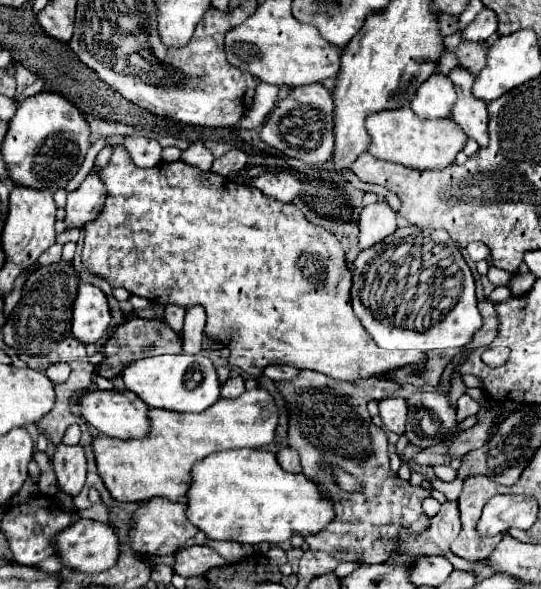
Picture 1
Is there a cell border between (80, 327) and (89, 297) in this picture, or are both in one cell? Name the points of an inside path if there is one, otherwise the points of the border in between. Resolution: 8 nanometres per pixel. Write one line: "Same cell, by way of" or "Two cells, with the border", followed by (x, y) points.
Same cell, by way of (79, 326)

